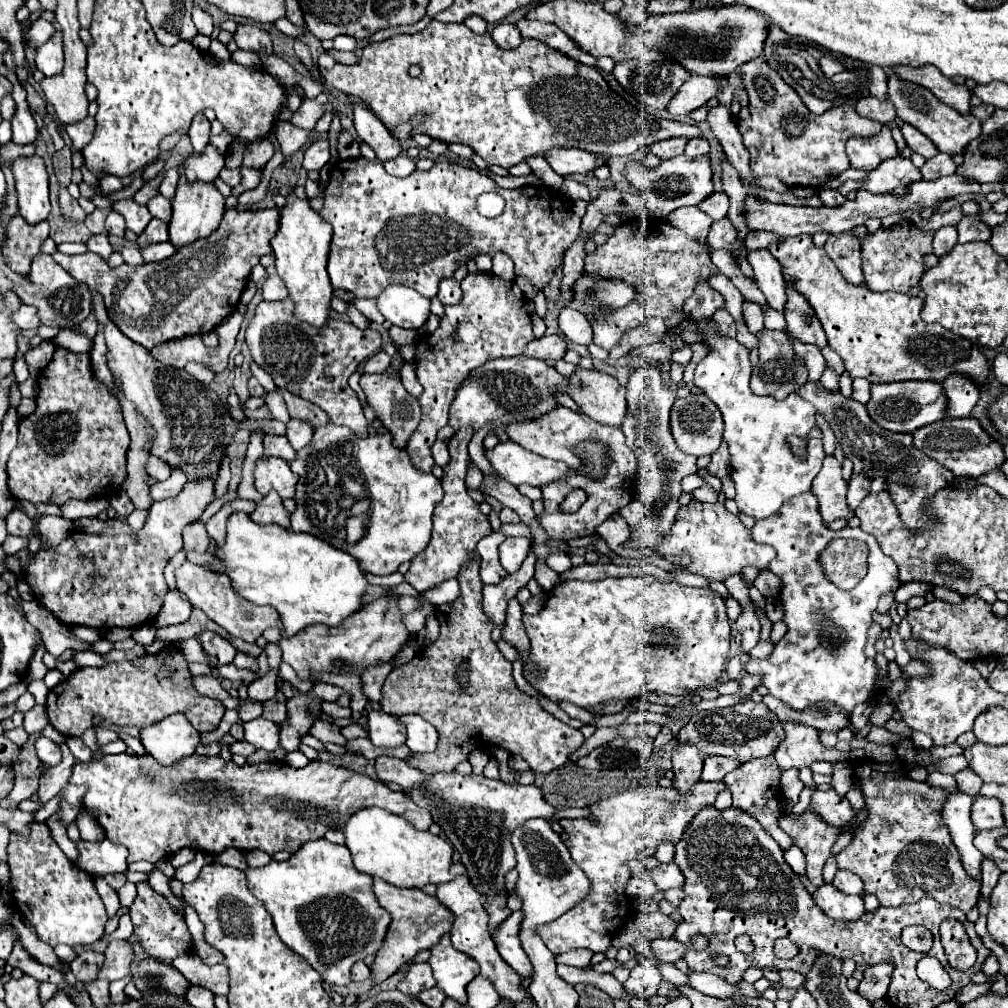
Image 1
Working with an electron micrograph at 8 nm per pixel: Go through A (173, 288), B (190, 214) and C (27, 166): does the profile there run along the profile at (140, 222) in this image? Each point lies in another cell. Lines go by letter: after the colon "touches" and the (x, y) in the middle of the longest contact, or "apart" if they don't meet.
A: apart
B: apart
C: apart

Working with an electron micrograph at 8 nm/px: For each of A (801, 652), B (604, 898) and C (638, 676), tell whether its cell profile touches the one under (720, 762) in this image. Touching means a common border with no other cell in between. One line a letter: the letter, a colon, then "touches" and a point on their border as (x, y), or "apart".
A: apart
B: touches (711, 781)
C: apart

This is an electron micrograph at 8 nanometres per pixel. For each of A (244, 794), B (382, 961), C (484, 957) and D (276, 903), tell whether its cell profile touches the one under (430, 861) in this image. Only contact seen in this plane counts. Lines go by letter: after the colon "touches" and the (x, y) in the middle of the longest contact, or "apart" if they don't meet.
A: touches (387, 811)
B: touches (396, 885)
C: touches (450, 874)
D: touches (355, 865)

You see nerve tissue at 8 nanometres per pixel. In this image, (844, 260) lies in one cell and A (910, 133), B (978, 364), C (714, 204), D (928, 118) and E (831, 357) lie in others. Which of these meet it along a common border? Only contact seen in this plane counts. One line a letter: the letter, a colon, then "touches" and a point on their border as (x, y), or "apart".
A: apart
B: touches (839, 269)
C: apart
D: apart
E: apart

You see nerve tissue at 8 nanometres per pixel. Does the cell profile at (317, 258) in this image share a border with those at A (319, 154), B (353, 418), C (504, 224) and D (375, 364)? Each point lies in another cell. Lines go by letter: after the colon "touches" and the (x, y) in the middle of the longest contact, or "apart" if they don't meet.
A: apart
B: touches (304, 321)
C: touches (328, 247)
D: apart

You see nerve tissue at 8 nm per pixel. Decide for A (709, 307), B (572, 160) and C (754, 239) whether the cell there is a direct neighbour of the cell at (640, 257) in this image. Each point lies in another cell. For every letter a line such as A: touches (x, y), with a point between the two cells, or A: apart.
A: touches (692, 292)
B: apart
C: apart

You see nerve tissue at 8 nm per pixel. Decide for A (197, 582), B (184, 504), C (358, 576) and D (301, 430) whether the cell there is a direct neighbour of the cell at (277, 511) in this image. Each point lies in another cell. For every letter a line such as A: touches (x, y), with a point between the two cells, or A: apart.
A: apart
B: apart
C: touches (268, 523)
D: apart

